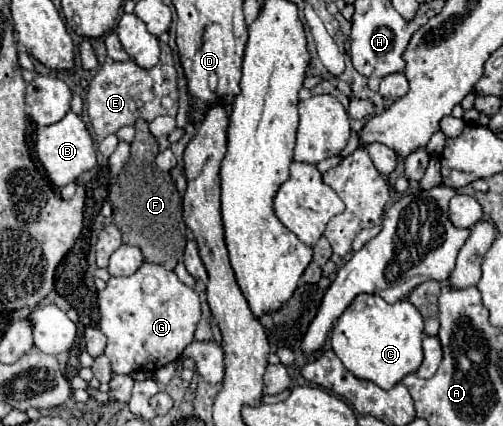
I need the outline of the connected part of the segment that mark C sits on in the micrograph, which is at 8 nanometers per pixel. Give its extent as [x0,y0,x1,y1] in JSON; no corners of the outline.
[330,294,424,390]

